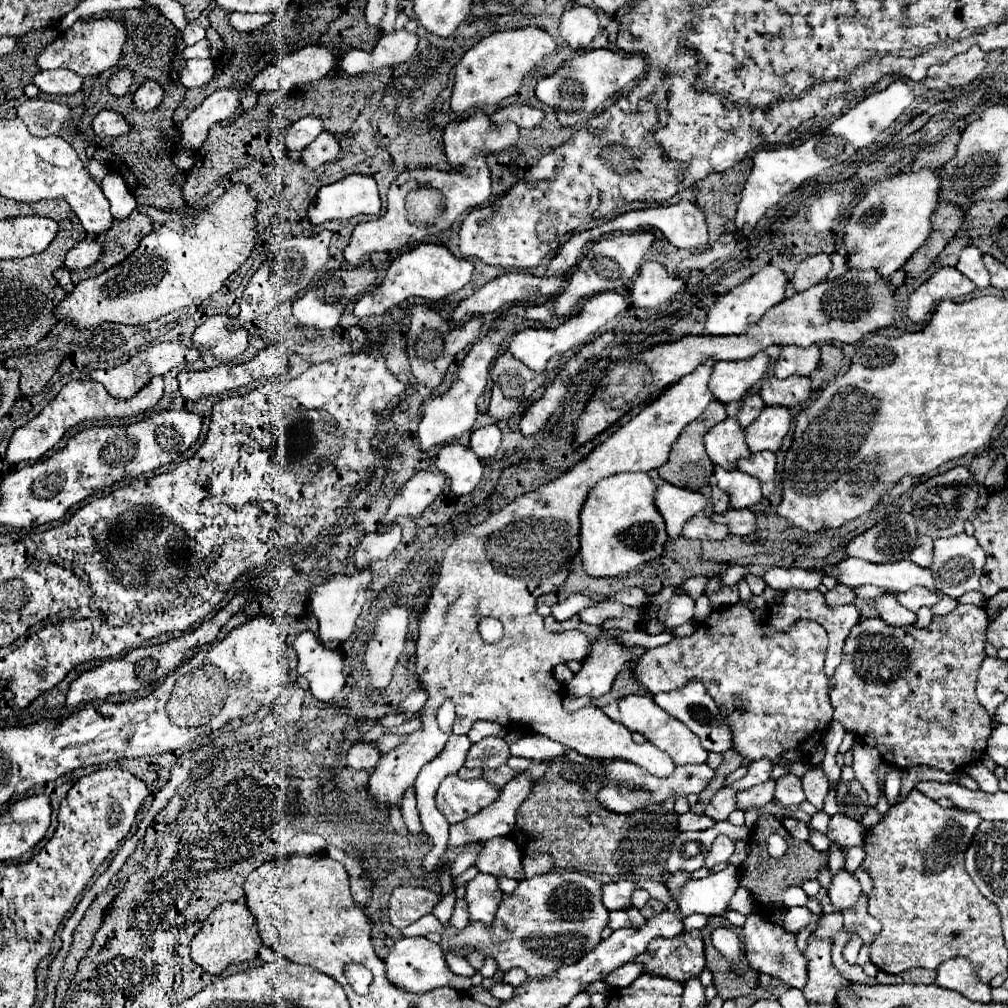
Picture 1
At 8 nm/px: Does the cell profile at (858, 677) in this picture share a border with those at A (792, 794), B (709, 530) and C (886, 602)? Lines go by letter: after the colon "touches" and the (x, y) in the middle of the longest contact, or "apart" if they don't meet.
A: apart
B: apart
C: touches (893, 625)

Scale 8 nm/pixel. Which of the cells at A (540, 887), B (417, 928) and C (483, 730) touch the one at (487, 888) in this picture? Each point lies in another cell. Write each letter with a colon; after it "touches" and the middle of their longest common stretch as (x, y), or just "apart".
A: touches (493, 918)
B: apart
C: apart

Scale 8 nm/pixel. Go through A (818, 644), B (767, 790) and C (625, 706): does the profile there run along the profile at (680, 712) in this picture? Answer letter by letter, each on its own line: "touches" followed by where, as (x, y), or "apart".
A: touches (710, 696)
B: apart
C: touches (681, 723)

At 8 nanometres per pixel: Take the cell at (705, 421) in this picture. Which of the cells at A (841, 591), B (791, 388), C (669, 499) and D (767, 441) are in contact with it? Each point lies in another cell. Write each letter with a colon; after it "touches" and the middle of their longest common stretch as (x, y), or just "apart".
A: apart
B: apart
C: touches (680, 487)
D: apart

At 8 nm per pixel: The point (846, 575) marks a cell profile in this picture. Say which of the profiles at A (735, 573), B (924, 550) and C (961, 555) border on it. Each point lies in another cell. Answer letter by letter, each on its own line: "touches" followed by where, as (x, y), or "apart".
A: apart
B: touches (917, 565)
C: touches (933, 578)

